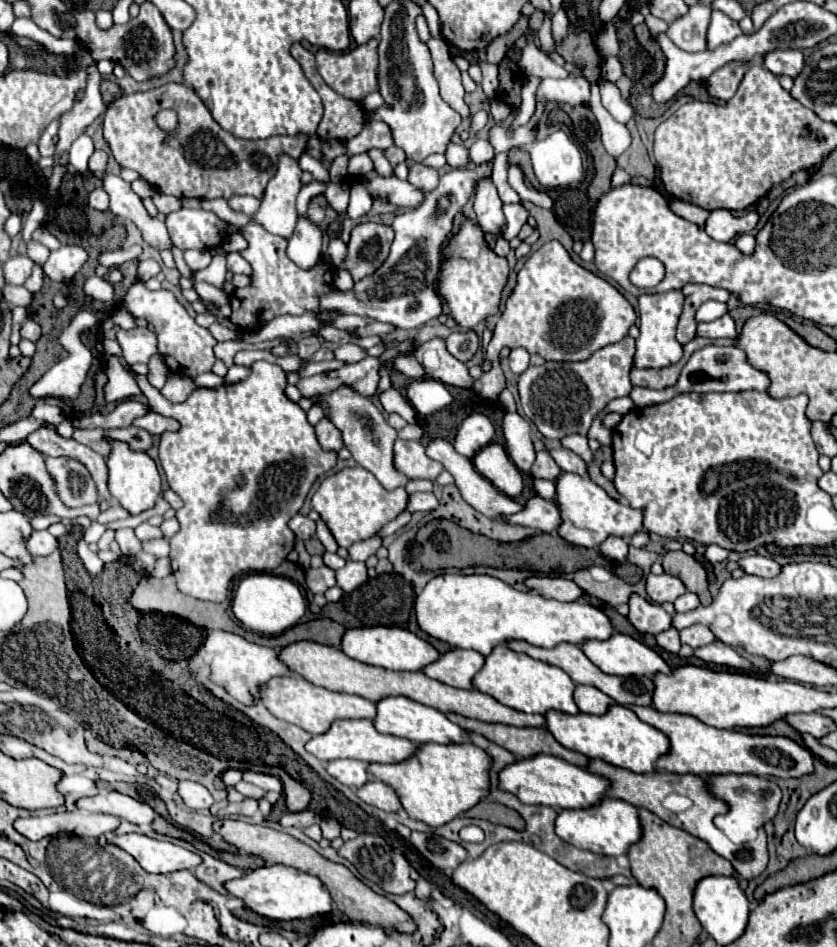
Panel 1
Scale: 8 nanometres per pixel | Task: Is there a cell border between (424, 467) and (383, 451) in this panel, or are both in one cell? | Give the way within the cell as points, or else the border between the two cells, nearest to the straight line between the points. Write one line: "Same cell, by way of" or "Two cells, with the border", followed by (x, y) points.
Two cells, with the border (398, 439), (394, 442), (393, 447), (394, 466), (399, 473), (406, 475), (408, 478)

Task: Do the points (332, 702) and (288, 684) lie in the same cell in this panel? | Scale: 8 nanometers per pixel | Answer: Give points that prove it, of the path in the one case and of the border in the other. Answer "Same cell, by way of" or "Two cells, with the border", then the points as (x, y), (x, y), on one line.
Same cell, by way of (310, 701)

